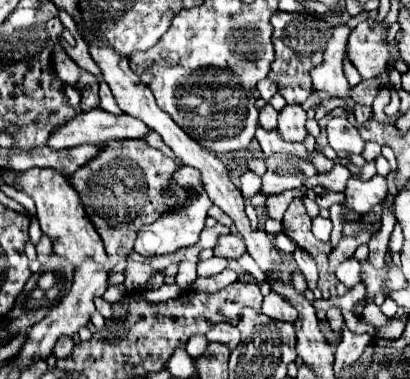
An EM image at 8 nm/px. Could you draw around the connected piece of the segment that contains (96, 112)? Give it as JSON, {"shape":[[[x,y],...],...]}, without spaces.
{"shape":[[[95,107],[87,113],[79,113],[75,119],[51,133],[47,145],[53,149],[67,149],[75,145],[103,145],[109,139],[143,139],[149,127],[127,113],[115,115]]]}

